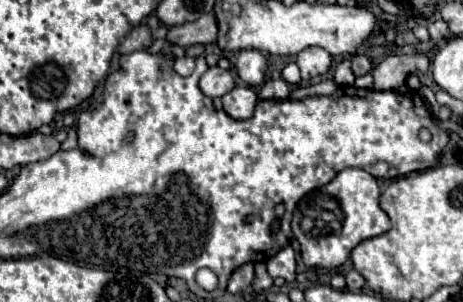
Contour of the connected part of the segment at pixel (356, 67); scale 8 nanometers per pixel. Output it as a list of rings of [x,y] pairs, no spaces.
[[[356,54],[354,60],[352,60],[352,72],[354,76],[364,76],[370,72],[370,60],[368,56],[362,56],[362,54]]]

